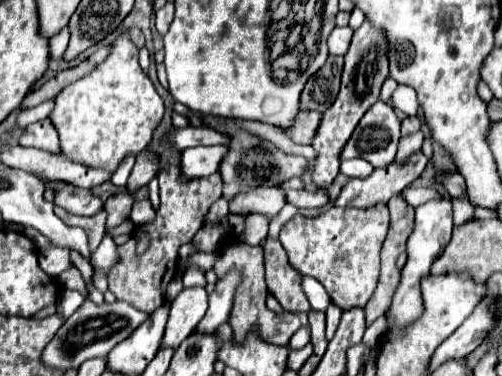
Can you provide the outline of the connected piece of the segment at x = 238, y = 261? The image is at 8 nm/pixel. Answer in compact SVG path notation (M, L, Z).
M243 243L243 245L229 245L229 247L221 249L221 253L217 257L217 263L213 267L217 277L225 275L233 267L243 271L243 281L237 287L233 311L231 311L231 317L229 317L229 325L235 331L235 339L239 343L243 343L243 339L251 333L251 329L259 329L259 337L267 339L269 343L287 347L287 343L293 337L293 333L299 327L307 325L307 313L287 313L285 311L281 315L275 315L273 311L267 309L267 305L265 305L265 267L263 267L263 249L261 249L261 245L251 247L251 245Z

